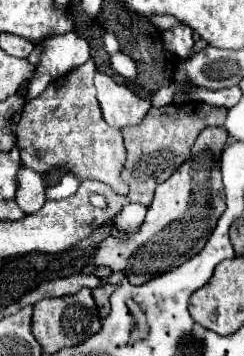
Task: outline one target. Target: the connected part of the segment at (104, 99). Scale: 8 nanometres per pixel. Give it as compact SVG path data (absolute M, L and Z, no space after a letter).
M96 73L94 83L100 109L104 111L104 121L112 127L122 129L128 125L138 125L152 107L150 99L134 95L128 87L118 85L104 73Z

